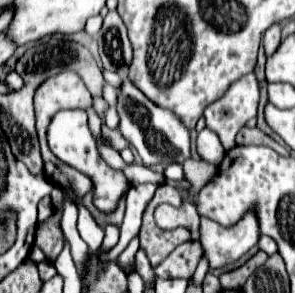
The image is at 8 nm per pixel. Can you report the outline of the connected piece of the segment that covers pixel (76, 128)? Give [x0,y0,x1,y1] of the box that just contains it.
[48,108,130,214]

